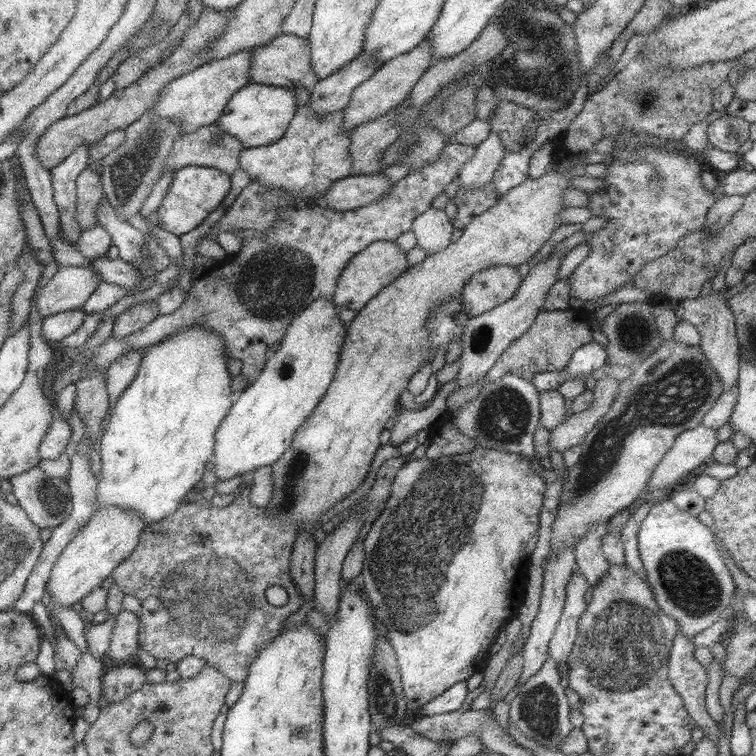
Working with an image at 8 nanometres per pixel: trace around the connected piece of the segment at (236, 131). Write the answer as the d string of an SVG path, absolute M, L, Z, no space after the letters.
M248 82L231 95L215 123L223 132L237 138L243 147L255 148L278 141L296 110L297 100L292 89Z

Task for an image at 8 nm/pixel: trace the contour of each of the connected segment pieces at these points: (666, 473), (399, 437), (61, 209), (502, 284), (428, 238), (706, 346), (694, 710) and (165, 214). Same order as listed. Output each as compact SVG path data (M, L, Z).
M699 424L695 426L695 428L691 428L691 430L679 432L679 434L675 436L672 446L669 447L669 450L665 452L663 458L656 464L655 469L649 476L647 485L643 487L639 496L635 497L635 500L629 506L621 509L617 514L614 514L608 519L606 532L613 532L613 530L620 531L623 526L625 526L625 522L627 522L627 516L631 516L635 508L639 508L643 502L649 500L649 494L651 494L651 492L655 492L655 490L659 490L659 488L663 488L663 486L672 490L675 487L676 481L684 478L685 475L699 467L699 465L710 462L716 444L716 431L713 430L713 428L705 428L705 426Z
M452 379L441 385L423 409L405 409L397 402L395 414L391 418L388 427L390 429L389 441L392 445L405 442L409 436L413 436L419 430L429 429L429 426L439 417L444 415L446 398L455 388L455 380Z
M81 143L57 166L49 169L52 196L58 211L60 235L69 242L78 241L80 233L74 220L76 214L76 178L88 166L87 148L89 143Z
M493 266L473 273L461 289L461 310L467 317L486 313L509 300L521 277L511 266Z
M430 207L413 220L410 230L416 246L427 256L443 251L450 244L454 227L443 211Z
M726 286L724 292L714 293L712 291L709 294L700 297L697 296L691 300L682 299L678 301L677 306L675 306L674 315L679 321L689 322L698 332L699 332L699 347L703 356L707 358L708 365L711 366L711 370L715 372L719 384L723 386L723 391L729 390L731 386L736 386L738 382L738 363L739 363L739 345L736 338L736 329L734 326L733 314L727 306L727 301L729 301L726 291L729 289L729 286Z
M677 632L673 637L673 642L668 654L668 670L667 677L672 688L679 694L683 707L687 715L694 724L703 732L703 735L715 746L718 746L720 729L716 722L714 722L707 714L704 708L704 692L705 686L708 685L708 675L703 666L700 666L694 658L694 646L691 639L687 639L681 633Z
M183 166L173 173L165 197L156 209L155 224L177 237L186 234L199 226L213 210L218 208L229 190L229 174L209 166Z

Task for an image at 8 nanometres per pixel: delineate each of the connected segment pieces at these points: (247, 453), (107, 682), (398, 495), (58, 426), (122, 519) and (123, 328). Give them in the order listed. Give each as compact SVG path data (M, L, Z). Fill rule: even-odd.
M317 298L307 308L293 318L286 329L286 334L277 342L275 351L267 350L264 367L259 376L248 384L241 394L233 401L219 428L215 429L215 445L213 445L213 474L216 480L229 480L239 474L255 471L263 466L273 465L288 449L293 433L311 415L321 397L325 394L333 373L339 363L339 351L345 340L345 324L337 318L340 308L329 298Z
M123 664L121 666L107 667L102 675L102 697L109 703L121 702L131 692L140 690L146 684L142 666Z
M481 446L474 447L467 454L441 456L436 458L436 461L429 460L425 456L419 460L409 460L400 466L395 475L383 511L362 533L365 554L358 582L373 606L380 627L383 626L382 631L385 637L395 651L402 692L406 708L409 710L422 708L451 685L469 679L474 673L482 673L490 642L500 625L507 624L511 618L517 616L519 606L525 598L526 568L530 565L529 556L537 542L539 509L546 485L541 476L539 477L529 468L529 461L515 452L489 450Z
M53 408L53 422L49 423L47 433L43 437L43 441L39 443L40 458L47 458L47 460L55 460L60 454L65 452L65 446L71 438L71 428L57 408Z
M105 506L97 510L57 557L45 585L45 594L57 606L70 608L71 604L87 596L93 587L100 586L110 572L131 554L143 529L145 522L141 516L137 516L137 512L117 506Z
M155 300L137 302L135 306L129 306L128 309L119 312L114 318L112 336L116 340L128 338L129 334L149 325L149 322L157 316L159 314L155 308Z

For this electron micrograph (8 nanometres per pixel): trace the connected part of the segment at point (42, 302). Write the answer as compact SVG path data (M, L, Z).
M81 266L60 267L35 295L32 314L41 319L61 311L81 308L99 280L91 269Z

